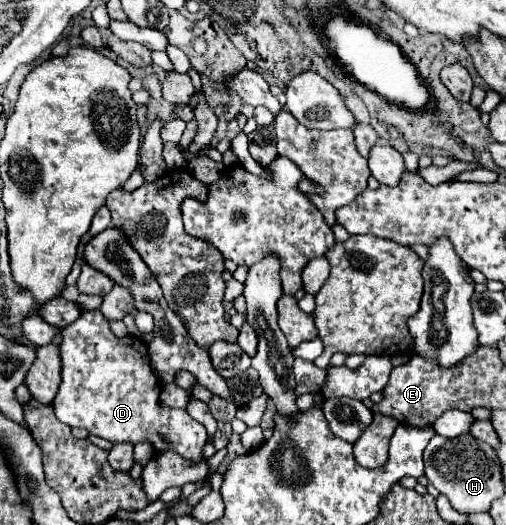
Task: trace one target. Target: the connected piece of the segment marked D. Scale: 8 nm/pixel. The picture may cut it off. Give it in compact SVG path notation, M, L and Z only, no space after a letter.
M85 310L71 326L61 330L61 386L53 400L55 416L69 426L85 428L89 434L105 438L109 442L149 442L157 452L175 452L187 460L203 460L203 446L207 440L205 428L195 422L183 408L169 408L159 402L159 378L155 378L149 358L147 344L143 338L117 338L109 330L109 320L101 310Z

